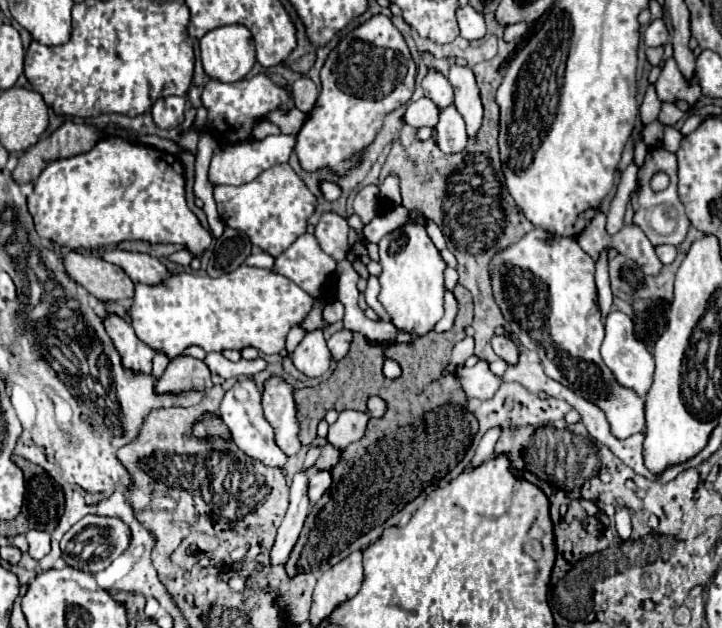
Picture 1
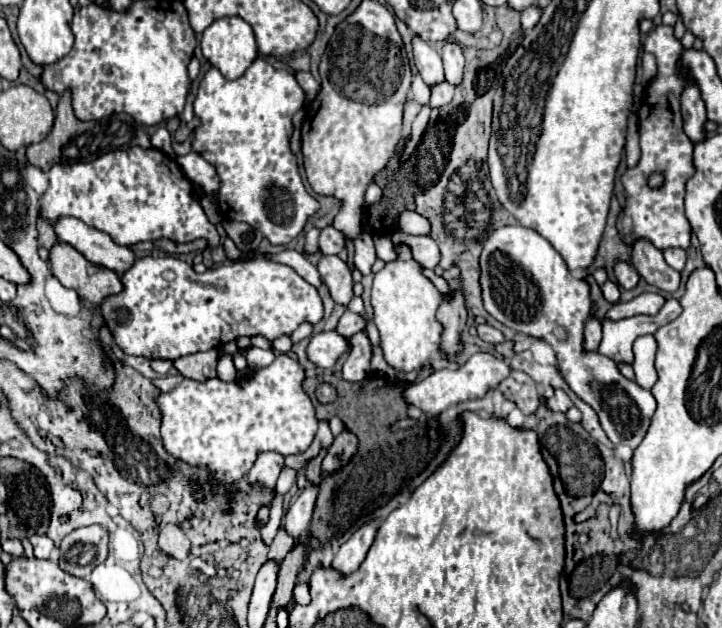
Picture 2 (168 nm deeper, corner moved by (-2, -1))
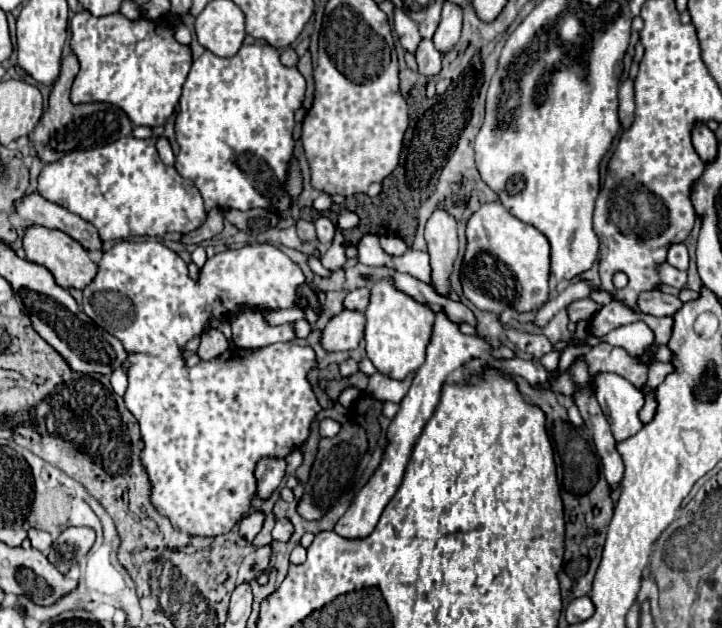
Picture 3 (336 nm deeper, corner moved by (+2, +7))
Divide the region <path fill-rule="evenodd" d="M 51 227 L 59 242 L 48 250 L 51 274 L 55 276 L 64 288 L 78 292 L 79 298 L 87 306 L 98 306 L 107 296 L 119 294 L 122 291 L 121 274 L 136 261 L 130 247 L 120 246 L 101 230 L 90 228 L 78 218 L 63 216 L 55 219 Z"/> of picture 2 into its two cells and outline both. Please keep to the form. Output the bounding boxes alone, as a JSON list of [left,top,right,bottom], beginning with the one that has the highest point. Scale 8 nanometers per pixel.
[[51,216,136,275],[48,242,122,306]]

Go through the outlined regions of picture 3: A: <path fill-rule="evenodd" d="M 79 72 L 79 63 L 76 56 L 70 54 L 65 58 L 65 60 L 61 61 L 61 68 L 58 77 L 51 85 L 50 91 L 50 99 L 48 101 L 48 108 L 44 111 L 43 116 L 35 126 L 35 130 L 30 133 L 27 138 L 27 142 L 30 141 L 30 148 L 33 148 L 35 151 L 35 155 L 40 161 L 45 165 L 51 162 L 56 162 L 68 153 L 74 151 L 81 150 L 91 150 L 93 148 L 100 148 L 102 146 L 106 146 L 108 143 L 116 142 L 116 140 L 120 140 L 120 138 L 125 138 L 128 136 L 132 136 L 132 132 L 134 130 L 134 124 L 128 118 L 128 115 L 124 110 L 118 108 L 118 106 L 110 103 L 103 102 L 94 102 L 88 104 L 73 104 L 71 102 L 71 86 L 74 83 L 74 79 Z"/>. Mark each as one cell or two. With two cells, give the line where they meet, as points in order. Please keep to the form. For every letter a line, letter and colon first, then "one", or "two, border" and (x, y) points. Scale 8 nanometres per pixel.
A: one

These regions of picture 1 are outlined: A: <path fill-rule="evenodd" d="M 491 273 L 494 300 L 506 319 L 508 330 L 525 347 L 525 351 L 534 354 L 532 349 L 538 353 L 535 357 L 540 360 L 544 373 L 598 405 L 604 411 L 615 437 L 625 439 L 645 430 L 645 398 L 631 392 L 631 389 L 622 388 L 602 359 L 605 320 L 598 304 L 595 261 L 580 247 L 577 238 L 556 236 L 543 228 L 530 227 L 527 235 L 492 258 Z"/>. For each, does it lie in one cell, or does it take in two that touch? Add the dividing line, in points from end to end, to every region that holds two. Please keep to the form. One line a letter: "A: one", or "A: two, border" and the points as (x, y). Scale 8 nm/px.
A: one

